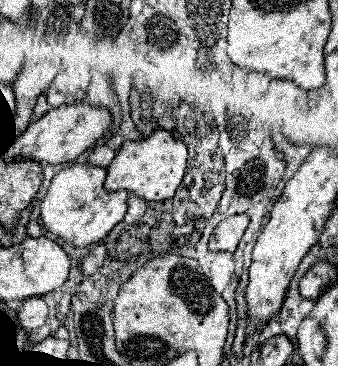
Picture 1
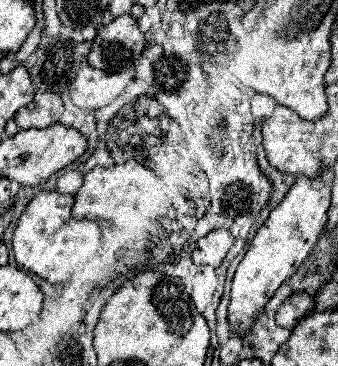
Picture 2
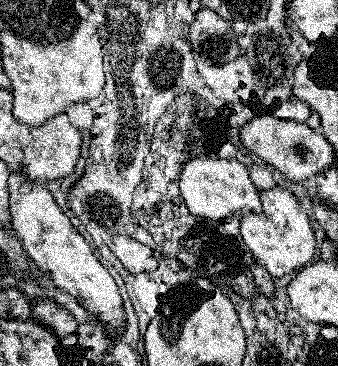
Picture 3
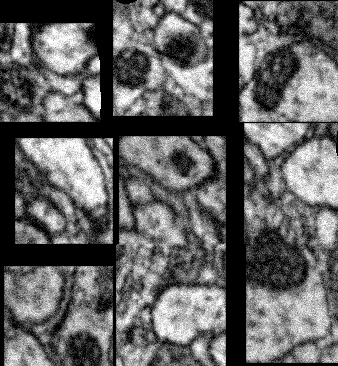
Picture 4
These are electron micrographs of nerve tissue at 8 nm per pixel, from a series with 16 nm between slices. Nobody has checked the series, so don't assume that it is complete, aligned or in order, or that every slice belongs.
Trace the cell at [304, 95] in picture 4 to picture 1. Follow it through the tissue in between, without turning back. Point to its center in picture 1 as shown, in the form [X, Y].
[169, 306]

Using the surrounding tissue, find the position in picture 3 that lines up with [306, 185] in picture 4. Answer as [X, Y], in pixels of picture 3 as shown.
[310, 304]

